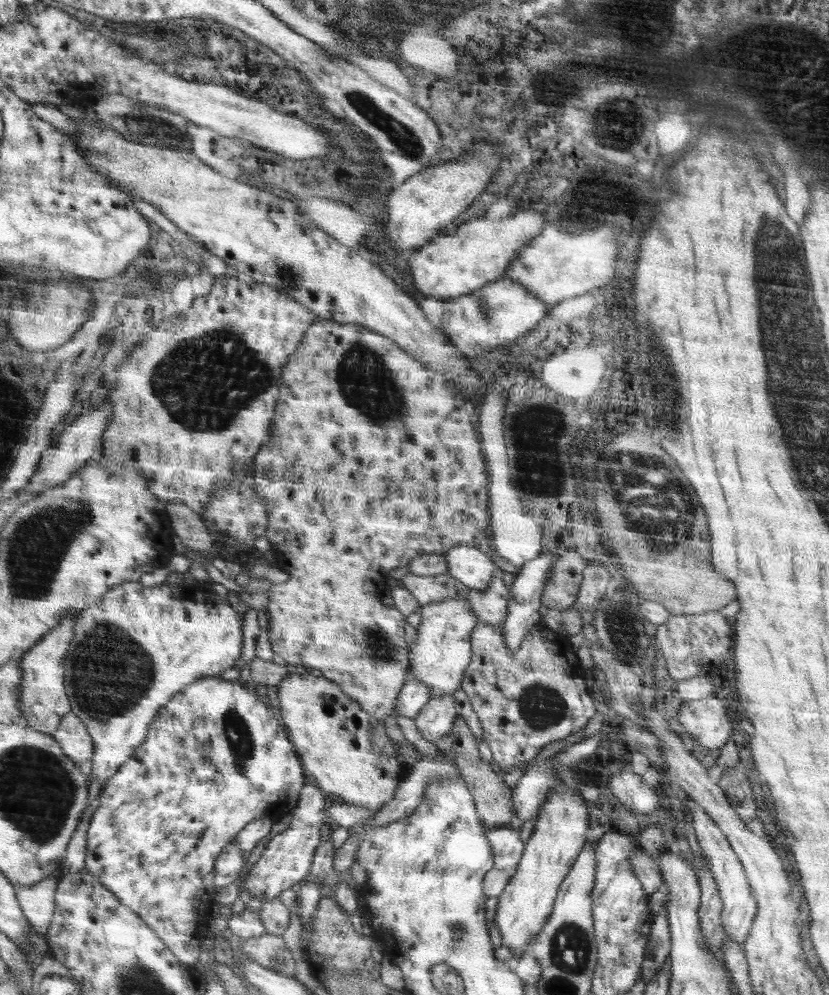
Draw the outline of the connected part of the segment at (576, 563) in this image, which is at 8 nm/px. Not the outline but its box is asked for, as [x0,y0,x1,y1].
[541,550,587,611]

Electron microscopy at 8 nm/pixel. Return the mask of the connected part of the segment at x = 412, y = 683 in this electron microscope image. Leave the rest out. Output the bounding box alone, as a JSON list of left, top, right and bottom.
[395,672,430,719]

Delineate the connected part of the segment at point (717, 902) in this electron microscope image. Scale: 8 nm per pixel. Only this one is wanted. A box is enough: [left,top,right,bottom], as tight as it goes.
[698,849,727,954]

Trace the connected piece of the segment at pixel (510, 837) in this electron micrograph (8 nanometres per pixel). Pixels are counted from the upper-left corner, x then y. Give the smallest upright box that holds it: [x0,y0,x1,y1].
[486,826,525,869]

